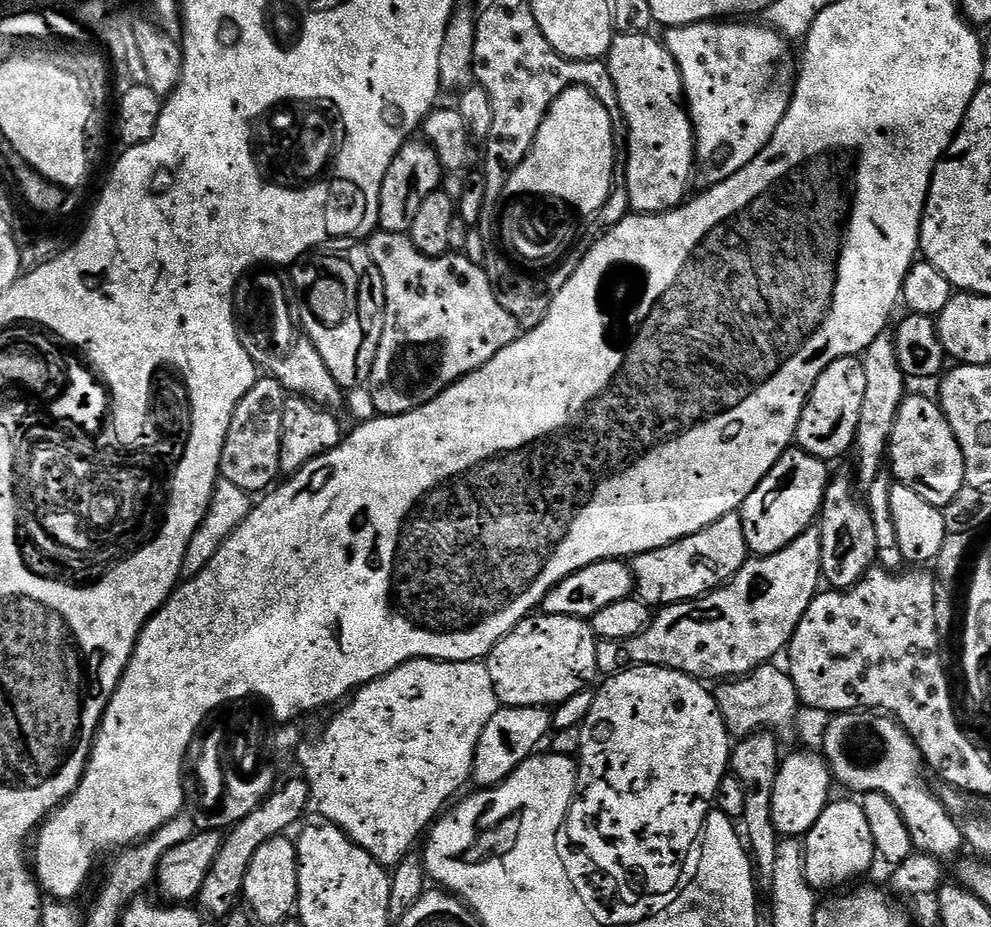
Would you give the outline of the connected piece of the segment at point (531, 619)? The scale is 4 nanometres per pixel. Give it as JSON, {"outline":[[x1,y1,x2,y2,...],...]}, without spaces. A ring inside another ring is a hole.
{"outline":[[527,616,486,657,497,701,505,708,548,708,585,691,598,676,597,639,591,623,579,616]]}

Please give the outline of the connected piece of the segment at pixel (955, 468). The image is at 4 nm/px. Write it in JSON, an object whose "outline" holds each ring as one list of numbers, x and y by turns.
{"outline":[[905,395,904,401,898,406,898,418,894,418,894,430,888,440,887,463,891,466,890,472,895,483,902,486,910,486,910,490,915,490,930,506,943,510,950,502,954,502,954,497,958,495,958,490,965,488,966,462,962,458,962,446,958,446,958,438,954,438,954,430,950,422,944,417,943,410,939,403,928,396]]}

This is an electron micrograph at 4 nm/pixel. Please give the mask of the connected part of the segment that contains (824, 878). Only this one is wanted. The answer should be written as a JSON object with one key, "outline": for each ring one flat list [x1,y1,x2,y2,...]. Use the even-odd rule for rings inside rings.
{"outline":[[856,798,833,799,822,810,818,822,803,837,804,869,810,886,817,890,851,885,872,863,877,863,874,834,870,834,870,822,866,822,866,810]]}

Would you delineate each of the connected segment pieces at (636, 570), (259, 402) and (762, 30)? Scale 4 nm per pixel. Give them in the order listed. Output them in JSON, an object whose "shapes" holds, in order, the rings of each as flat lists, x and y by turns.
{"shapes":[[[739,511,718,518,710,526,690,534,678,542,670,542,658,550,631,557,630,567,634,592,649,606,681,604,683,600,697,600,726,584,742,570,750,558,746,534,742,530]],[[257,378,254,386,246,390,242,402,238,402,230,418,230,430,224,439,220,459,221,477,226,482,234,482,238,490,246,490,250,494,257,494,256,492,260,491,263,493,277,483,276,476,281,475,280,447,282,446,282,410,285,399,284,388,277,380]],[[703,20,701,24,669,28,662,36,664,49,672,55,680,71,684,103,696,135,698,180,704,186,720,184,747,166,768,145,792,100,793,85,780,77,780,63,788,56,789,41,775,28,748,23,752,22]]]}

